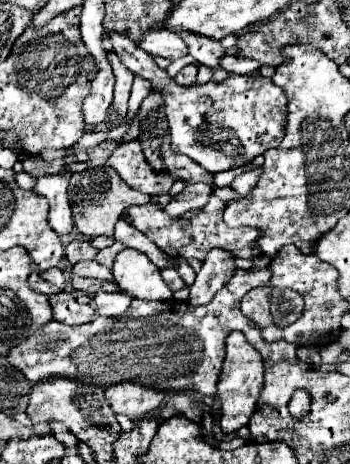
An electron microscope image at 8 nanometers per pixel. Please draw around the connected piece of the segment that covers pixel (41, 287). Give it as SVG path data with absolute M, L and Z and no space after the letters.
M32 272L32 274L30 274L28 284L30 284L30 288L34 288L36 292L46 294L46 296L52 296L52 294L56 294L56 292L58 292L58 288L54 288L54 284L50 284L50 282L42 280L38 272Z

